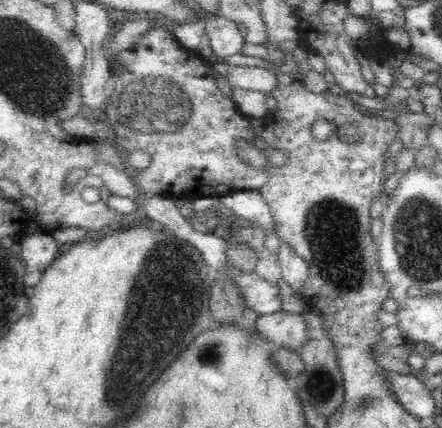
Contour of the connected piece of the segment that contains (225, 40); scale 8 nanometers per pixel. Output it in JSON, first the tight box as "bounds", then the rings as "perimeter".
{"bounds":[205,17,245,64],"perimeter":[[[210,17],[205,22],[205,33],[210,39],[210,46],[218,62],[229,64],[229,56],[239,53],[245,43],[237,23],[224,17]]]}

